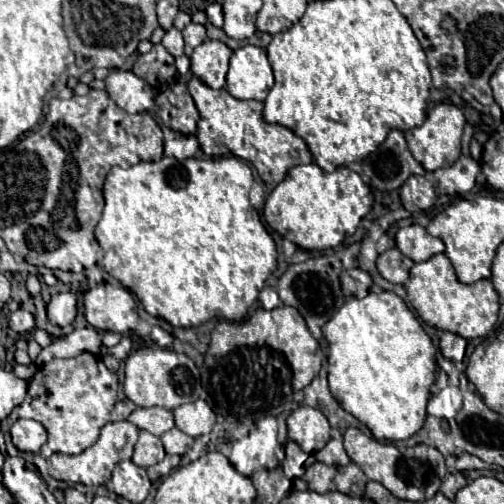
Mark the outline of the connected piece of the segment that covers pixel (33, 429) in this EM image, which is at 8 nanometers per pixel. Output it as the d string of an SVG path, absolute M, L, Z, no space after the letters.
M17 420L11 426L11 438L17 450L37 454L47 442L47 430L35 420Z

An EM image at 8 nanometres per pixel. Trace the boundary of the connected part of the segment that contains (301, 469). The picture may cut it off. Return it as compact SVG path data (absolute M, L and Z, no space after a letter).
M293 440L285 444L285 458L281 463L285 476L294 480L305 474L305 460L309 454L305 454Z

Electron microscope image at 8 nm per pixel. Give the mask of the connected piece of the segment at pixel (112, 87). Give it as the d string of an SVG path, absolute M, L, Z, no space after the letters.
M111 70L105 84L115 104L129 114L149 112L155 108L155 90L133 72Z

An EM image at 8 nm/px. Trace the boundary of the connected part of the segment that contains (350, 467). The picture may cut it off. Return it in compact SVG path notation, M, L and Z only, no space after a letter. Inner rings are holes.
M351 462L351 464L347 464L347 466L339 466L339 468L337 468L337 476L335 476L333 484L335 484L333 488L339 490L339 492L343 492L343 494L357 494L357 496L361 496L363 490L365 490L365 484L367 484L367 476L361 472L361 468L359 468L357 464ZM351 484L353 484L352 488ZM357 486L359 486L359 490L355 492Z

